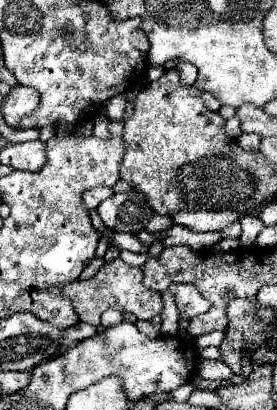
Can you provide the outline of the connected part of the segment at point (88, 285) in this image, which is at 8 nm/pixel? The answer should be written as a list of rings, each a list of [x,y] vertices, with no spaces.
[[[120,258],[112,262],[104,262],[98,274],[92,276],[90,280],[76,280],[76,282],[68,282],[60,286],[60,294],[64,294],[72,302],[72,308],[76,310],[80,320],[92,326],[100,326],[102,312],[110,308],[120,310],[120,312],[130,312],[138,320],[152,320],[156,314],[162,314],[162,296],[158,292],[144,288],[142,268],[132,268],[124,264],[124,260]]]

